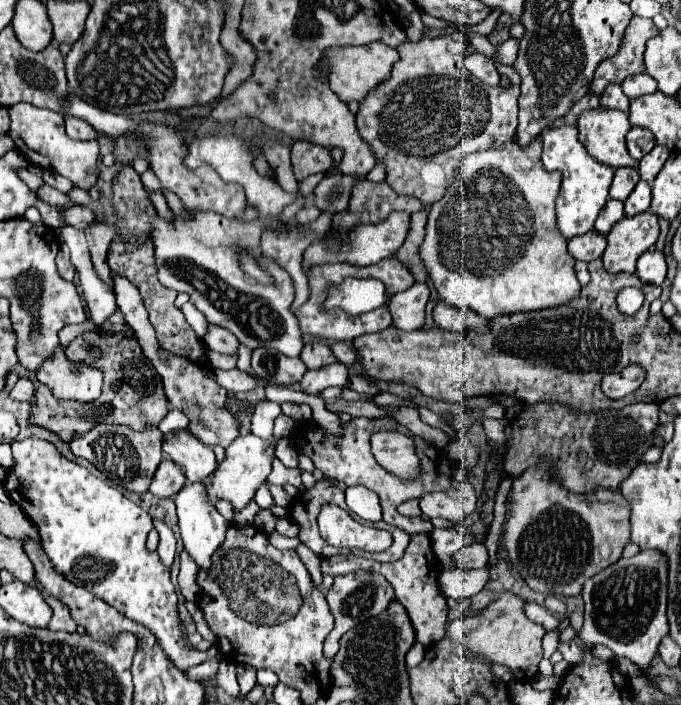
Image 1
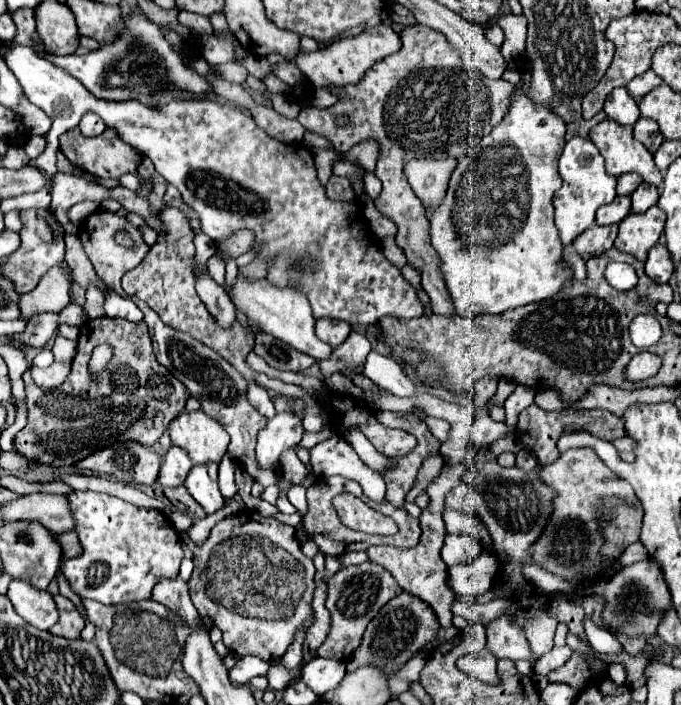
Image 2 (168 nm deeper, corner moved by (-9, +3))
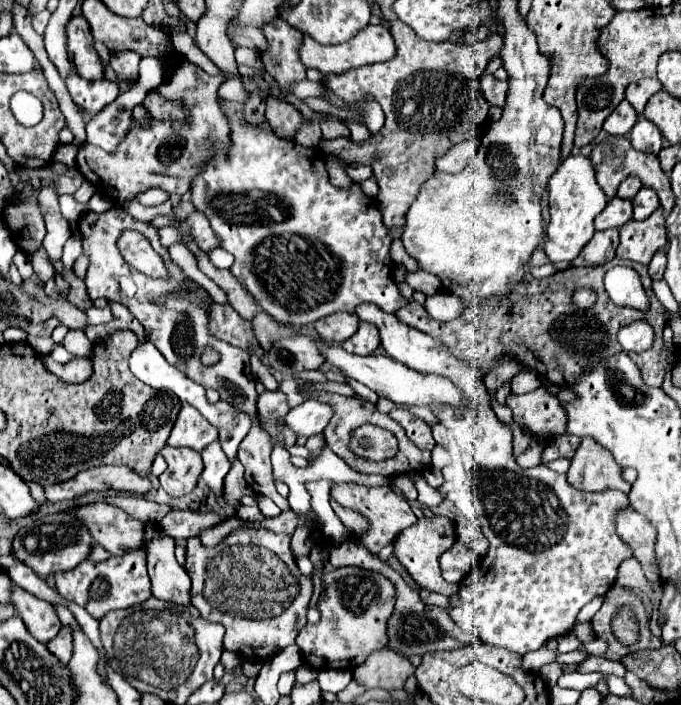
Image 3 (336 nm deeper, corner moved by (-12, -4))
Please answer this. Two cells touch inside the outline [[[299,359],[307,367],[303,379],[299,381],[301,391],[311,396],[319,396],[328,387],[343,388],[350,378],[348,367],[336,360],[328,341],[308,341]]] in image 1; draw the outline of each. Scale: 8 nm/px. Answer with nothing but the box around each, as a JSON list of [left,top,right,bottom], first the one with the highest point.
[[299,339,337,370],[300,361,349,396]]

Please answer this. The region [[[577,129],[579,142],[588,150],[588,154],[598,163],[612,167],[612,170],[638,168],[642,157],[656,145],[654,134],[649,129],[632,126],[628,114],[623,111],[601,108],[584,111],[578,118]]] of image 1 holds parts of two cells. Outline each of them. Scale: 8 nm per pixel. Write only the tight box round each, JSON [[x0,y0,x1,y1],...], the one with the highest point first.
[[577,108,639,170],[625,126,656,161]]

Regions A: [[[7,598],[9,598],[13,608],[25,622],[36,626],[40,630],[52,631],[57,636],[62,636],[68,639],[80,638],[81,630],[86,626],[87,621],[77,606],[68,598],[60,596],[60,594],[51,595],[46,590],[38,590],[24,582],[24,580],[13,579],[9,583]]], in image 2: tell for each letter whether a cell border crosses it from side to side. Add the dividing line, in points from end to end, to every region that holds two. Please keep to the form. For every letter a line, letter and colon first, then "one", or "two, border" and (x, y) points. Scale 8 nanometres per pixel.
A: two, border (52, 596), (58, 611), (58, 618), (50, 630)

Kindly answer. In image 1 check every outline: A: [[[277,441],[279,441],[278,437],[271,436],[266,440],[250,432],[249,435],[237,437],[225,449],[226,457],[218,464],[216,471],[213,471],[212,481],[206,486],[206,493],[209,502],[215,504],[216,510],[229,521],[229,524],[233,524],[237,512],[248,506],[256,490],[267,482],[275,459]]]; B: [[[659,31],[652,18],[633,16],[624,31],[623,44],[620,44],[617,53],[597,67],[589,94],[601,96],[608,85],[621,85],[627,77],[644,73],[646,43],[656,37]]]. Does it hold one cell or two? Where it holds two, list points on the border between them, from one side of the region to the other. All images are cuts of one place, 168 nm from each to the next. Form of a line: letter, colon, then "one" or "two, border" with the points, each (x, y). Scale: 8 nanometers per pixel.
A: two, border (215, 504), (220, 498), (224, 498), (236, 512)
B: one

